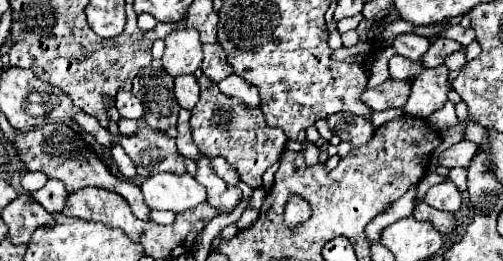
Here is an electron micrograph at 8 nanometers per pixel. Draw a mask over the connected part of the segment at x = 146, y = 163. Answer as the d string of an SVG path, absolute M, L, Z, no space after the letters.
M79 113L77 117L73 117L75 123L79 123L79 127L83 131L89 131L91 135L95 135L95 139L103 145L103 147L115 147L115 145L121 145L125 149L125 153L133 159L133 163L137 165L139 169L139 175L141 177L149 177L149 175L155 175L159 171L169 171L169 173L185 173L185 165L183 165L183 159L175 147L175 139L171 139L169 135L165 133L159 133L159 131L153 131L151 127L141 127L135 135L113 135L109 129L101 127L97 123L97 119L93 119L91 115L87 113Z

